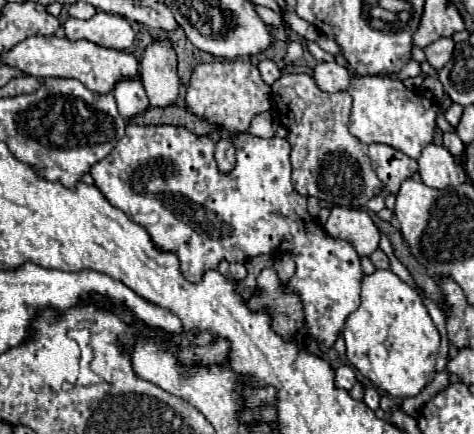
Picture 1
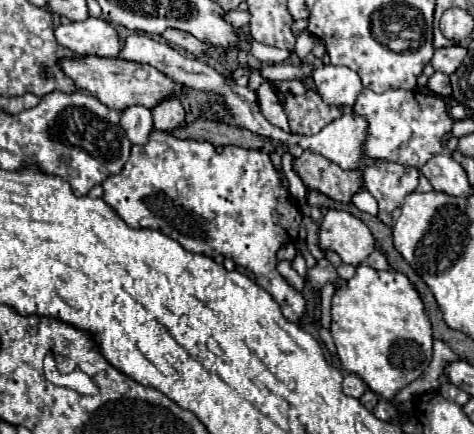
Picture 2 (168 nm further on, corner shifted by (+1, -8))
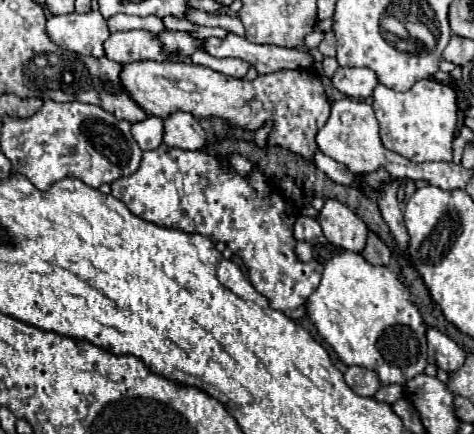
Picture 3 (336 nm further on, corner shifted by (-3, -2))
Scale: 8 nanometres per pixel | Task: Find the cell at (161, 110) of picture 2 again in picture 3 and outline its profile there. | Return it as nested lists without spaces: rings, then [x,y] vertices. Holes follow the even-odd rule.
[[[186,112],[172,114],[164,120],[164,144],[180,150],[206,150],[208,136],[200,122]]]

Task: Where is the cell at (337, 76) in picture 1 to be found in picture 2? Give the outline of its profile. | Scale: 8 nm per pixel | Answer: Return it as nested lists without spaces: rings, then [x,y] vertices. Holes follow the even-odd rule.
[[[322,66],[312,68],[312,78],[316,84],[318,94],[326,104],[336,106],[352,106],[358,92],[362,92],[362,82],[358,80],[356,72],[344,66]]]

